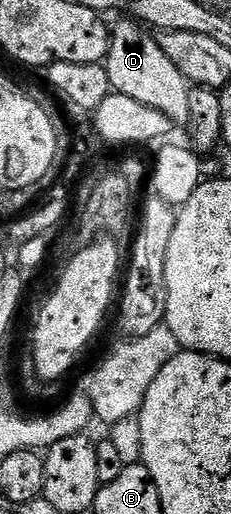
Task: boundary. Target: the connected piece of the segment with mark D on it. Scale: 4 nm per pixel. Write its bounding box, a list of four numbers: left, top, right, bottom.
[105,18,191,125]

